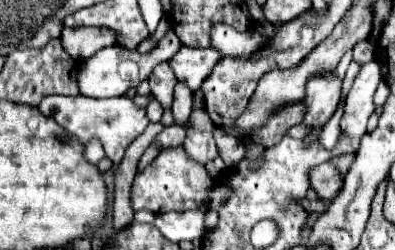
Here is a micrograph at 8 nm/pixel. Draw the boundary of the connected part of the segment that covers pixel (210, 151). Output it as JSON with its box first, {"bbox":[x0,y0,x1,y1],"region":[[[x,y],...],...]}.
{"bbox":[183,129,217,159],"region":[[[187,129],[183,149],[191,159],[215,159],[217,157],[217,145],[215,145],[213,133],[201,133],[201,131]]]}

